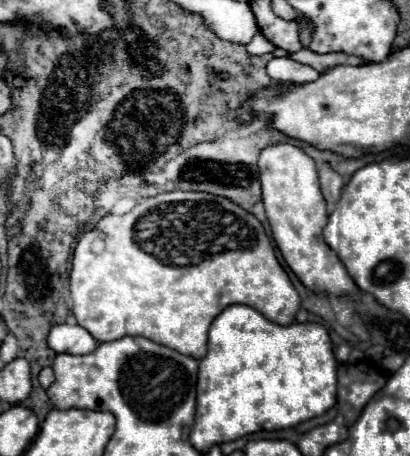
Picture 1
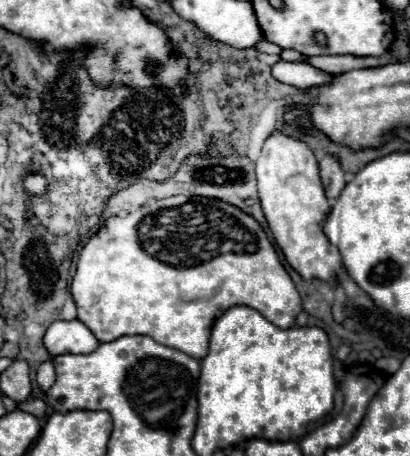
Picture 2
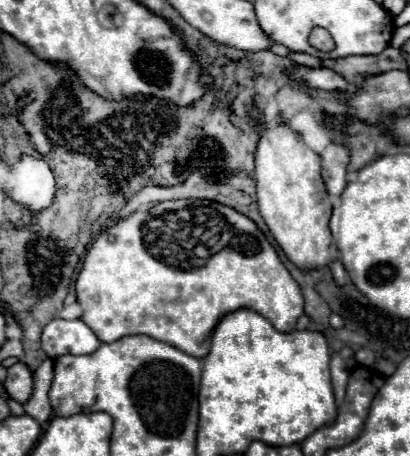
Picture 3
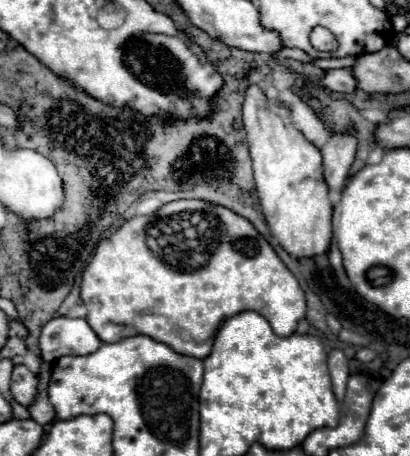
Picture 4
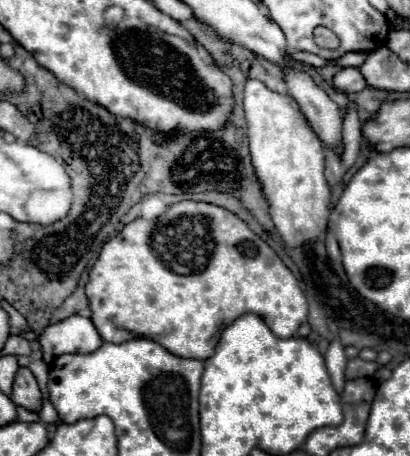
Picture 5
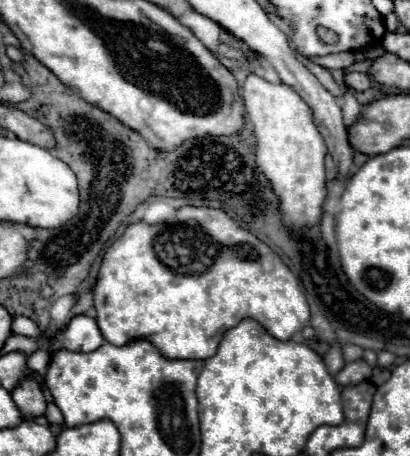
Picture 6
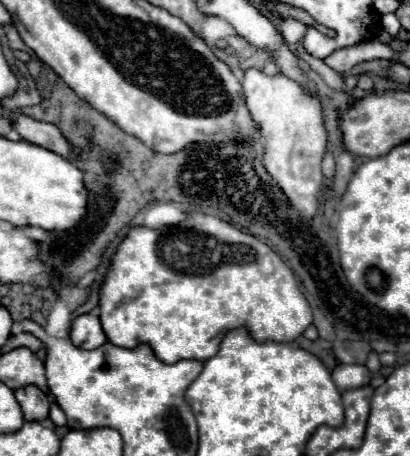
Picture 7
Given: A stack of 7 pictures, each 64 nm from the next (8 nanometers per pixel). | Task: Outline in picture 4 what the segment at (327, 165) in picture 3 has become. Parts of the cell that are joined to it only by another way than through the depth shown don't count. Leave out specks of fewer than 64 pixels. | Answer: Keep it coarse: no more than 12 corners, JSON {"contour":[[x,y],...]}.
{"contour":[[334,134],[320,152],[330,190],[344,188],[356,138]]}

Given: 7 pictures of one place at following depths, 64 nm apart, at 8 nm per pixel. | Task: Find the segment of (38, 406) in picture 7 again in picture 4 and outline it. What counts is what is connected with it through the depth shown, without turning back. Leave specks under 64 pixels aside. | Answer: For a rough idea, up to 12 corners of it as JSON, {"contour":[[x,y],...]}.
{"contour":[[22,364],[14,366],[10,392],[30,406],[36,398],[36,376]]}

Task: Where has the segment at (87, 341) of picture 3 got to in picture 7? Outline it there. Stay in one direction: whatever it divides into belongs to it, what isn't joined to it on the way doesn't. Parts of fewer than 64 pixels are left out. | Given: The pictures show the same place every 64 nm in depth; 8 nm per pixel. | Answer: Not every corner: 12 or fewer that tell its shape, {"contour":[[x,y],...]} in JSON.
{"contour":[[98,316],[74,318],[70,340],[82,350],[94,350],[106,342]]}

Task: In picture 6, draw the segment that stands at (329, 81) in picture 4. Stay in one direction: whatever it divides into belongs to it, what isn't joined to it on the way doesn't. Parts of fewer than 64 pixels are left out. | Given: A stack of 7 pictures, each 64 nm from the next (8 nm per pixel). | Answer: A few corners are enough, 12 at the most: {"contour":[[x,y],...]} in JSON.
{"contour":[[346,72],[344,82],[350,90],[368,90],[370,76]]}

